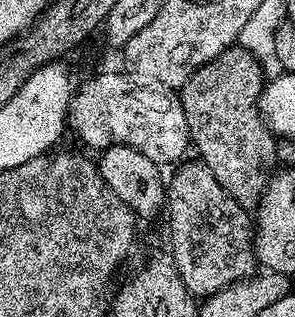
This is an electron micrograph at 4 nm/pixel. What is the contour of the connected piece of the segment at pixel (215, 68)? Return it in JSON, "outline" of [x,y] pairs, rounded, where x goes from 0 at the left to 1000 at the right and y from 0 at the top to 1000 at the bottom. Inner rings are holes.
{"outline":[[[797,139],[678,211],[610,274],[624,366],[637,379],[654,470],[661,476],[671,470],[668,495],[695,511],[698,527],[732,555],[732,568],[746,568],[746,593],[783,612],[837,669],[858,666],[888,631],[888,609],[922,558],[919,539],[932,533],[929,483],[942,473],[939,454],[946,457],[915,401],[905,397],[888,350],[875,341],[892,268],[885,202],[824,145]]]}

